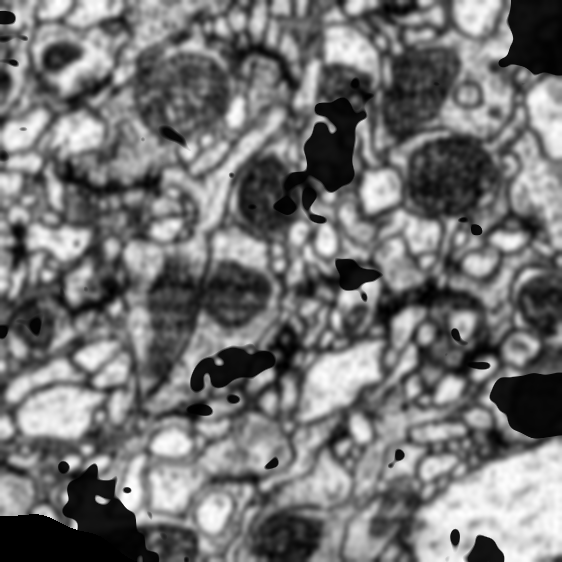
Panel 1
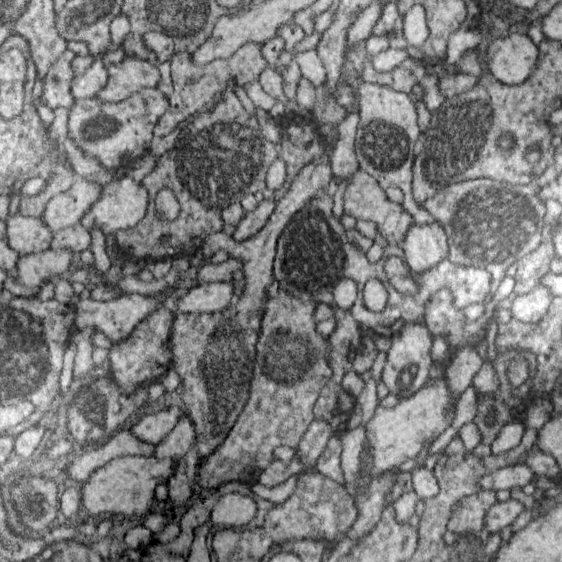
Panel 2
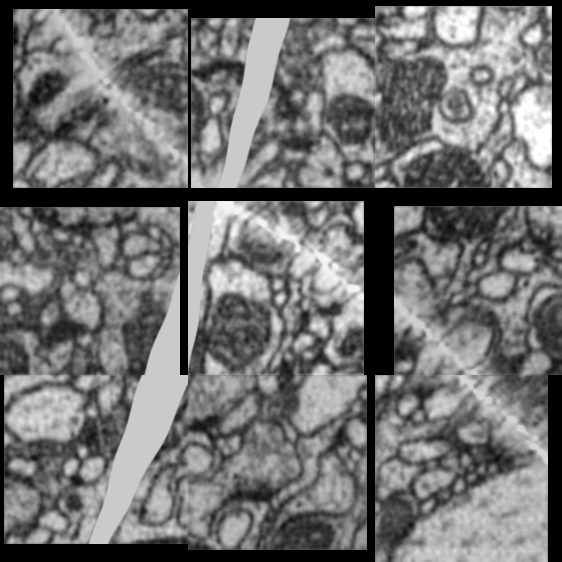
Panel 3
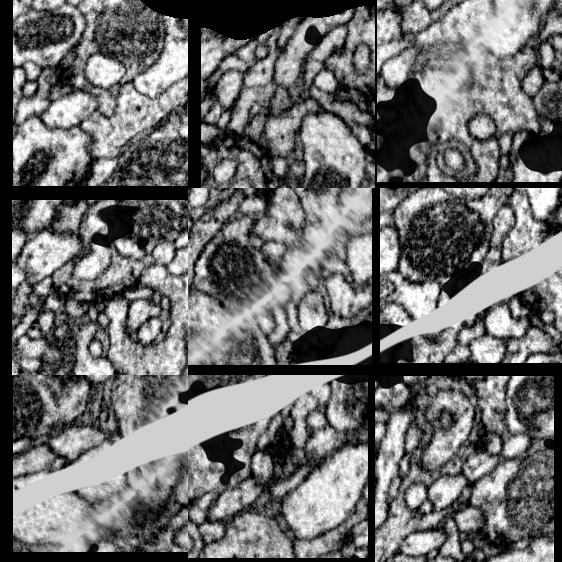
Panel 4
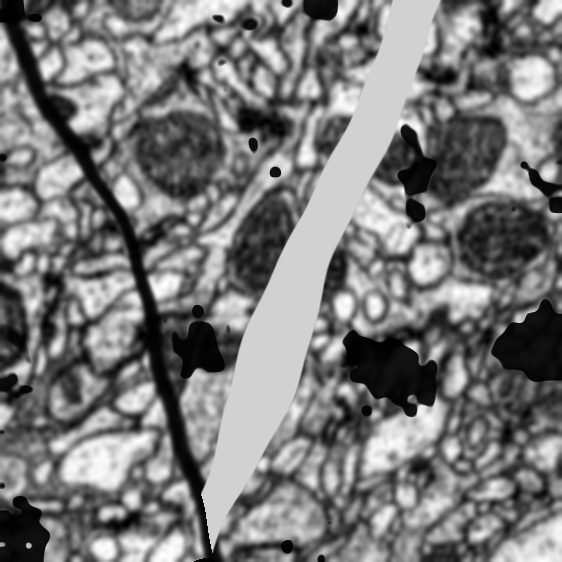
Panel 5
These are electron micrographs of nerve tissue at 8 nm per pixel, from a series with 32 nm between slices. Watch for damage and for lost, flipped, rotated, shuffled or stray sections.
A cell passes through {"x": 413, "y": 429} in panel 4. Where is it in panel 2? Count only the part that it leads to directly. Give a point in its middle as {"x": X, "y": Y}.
{"x": 487, "y": 381}

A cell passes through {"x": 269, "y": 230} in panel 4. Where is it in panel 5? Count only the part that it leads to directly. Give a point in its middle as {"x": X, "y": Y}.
{"x": 397, "y": 235}

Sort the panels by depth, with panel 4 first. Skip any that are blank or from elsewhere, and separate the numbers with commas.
4, 3, 1, 2, 5

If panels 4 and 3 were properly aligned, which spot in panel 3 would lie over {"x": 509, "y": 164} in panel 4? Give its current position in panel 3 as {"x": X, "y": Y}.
{"x": 509, "y": 110}

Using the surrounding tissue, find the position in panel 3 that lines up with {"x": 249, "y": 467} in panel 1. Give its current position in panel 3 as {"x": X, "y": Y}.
{"x": 263, "y": 480}

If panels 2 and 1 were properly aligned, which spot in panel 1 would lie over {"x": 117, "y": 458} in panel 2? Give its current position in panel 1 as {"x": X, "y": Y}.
{"x": 57, "y": 383}

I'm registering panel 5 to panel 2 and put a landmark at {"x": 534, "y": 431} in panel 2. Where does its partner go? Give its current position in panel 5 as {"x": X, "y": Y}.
{"x": 518, "y": 445}

